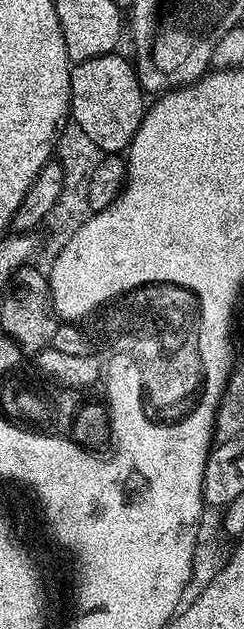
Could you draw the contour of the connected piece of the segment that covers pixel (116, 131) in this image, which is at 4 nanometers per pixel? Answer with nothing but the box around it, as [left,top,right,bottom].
[71,51,146,155]

